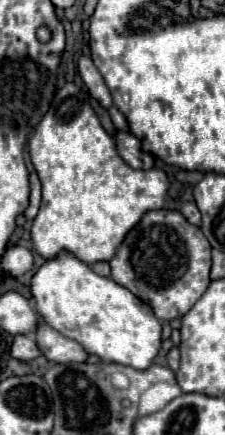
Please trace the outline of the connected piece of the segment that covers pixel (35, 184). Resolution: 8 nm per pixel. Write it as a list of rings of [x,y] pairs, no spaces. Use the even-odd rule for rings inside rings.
[[[36,172],[30,173],[30,197],[28,209],[26,209],[26,219],[34,219],[40,208],[40,180]]]

